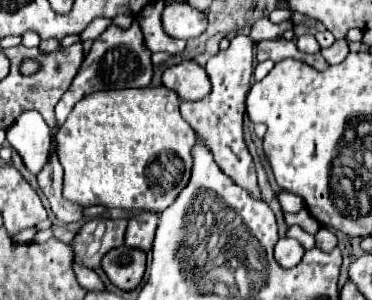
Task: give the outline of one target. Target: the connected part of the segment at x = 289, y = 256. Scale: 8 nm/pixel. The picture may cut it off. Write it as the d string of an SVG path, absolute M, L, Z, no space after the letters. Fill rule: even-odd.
M283 237L279 239L279 243L275 245L275 261L283 267L283 269L291 269L295 267L301 257L303 257L305 249L301 247L299 241L291 239L291 237Z

